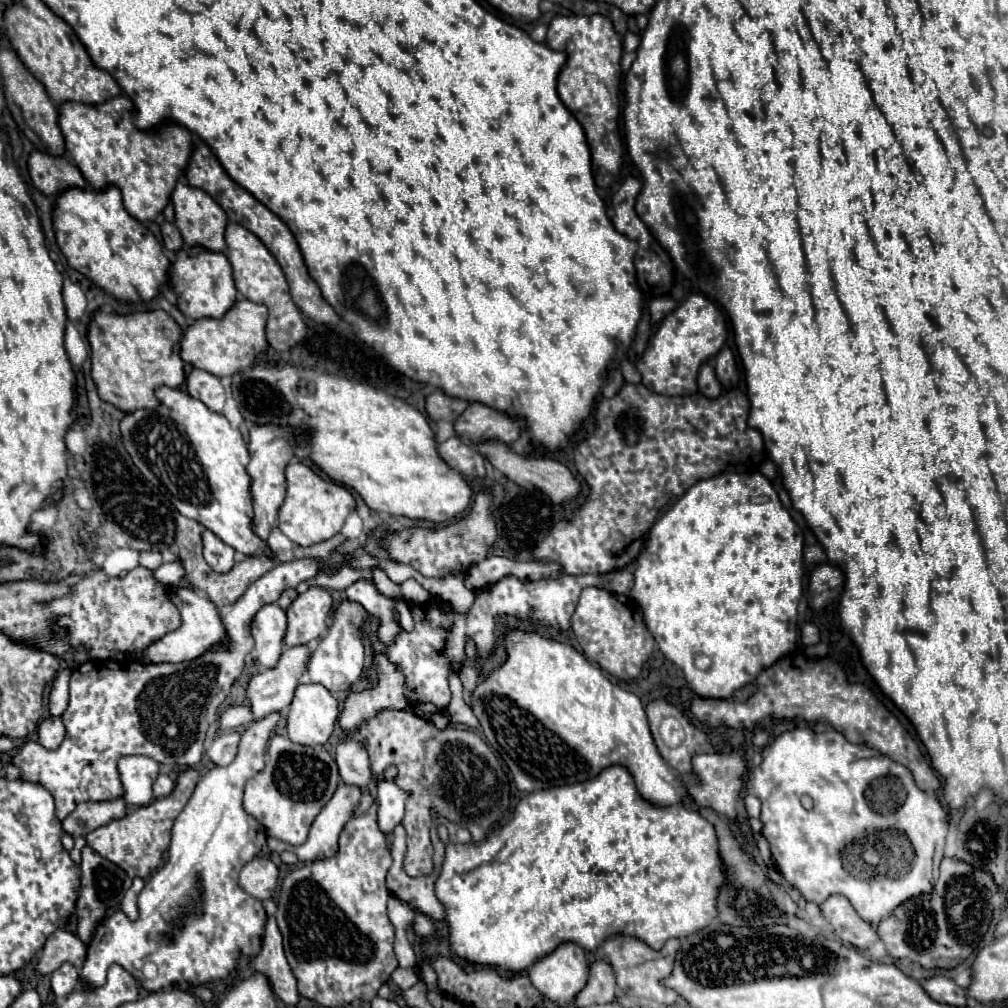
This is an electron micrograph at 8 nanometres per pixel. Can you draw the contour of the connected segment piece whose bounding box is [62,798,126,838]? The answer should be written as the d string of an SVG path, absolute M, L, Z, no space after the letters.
M118 798L118 800L104 800L104 802L84 802L84 804L78 804L78 806L74 808L74 812L68 814L68 816L62 820L62 828L64 828L64 832L70 834L70 836L76 836L76 838L78 838L78 836L86 836L88 832L92 832L92 830L108 824L110 820L122 818L124 812L126 812L126 804L124 804L122 798Z

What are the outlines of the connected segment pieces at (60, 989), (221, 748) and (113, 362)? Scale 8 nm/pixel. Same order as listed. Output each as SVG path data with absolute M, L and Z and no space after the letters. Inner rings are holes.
M62 964L56 972L50 974L52 978L52 992L56 996L56 1000L64 1000L72 990L76 990L78 982L80 982L80 974L72 964Z
M224 732L214 738L212 746L206 750L206 756L216 764L216 766L228 766L234 756L236 756L236 746L238 746L240 734L238 732Z
M146 310L132 314L94 312L88 326L92 348L92 378L102 400L122 412L136 408L154 408L158 404L154 390L158 386L178 388L184 382L184 362L180 360L182 330L164 310Z

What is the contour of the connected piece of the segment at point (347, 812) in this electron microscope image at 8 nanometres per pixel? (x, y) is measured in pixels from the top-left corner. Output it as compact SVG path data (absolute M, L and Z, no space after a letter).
M340 782L340 786L338 786L336 794L332 796L332 800L330 800L330 802L322 808L322 812L316 816L316 820L314 820L314 824L312 824L312 828L310 828L308 840L306 840L302 846L288 846L286 842L276 840L276 838L270 838L270 840L268 840L268 846L270 846L272 850L276 850L276 852L284 852L284 850L290 848L290 850L298 856L300 862L314 862L314 860L320 860L320 858L330 858L330 856L334 856L334 854L338 852L338 836L340 836L344 824L350 820L350 816L352 816L354 808L358 806L358 802L360 802L360 788L356 788L356 786L346 786L346 784Z

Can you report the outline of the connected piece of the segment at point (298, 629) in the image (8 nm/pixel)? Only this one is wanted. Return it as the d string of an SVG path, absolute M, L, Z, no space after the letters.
M308 588L288 606L286 646L300 646L320 638L326 632L326 616L332 610L332 598L322 588Z

